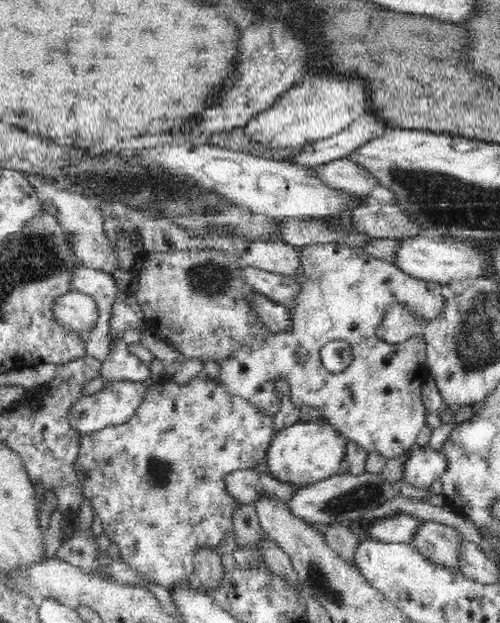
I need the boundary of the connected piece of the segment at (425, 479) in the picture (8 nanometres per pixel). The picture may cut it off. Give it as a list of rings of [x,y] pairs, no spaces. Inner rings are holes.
[[[429,446],[411,448],[410,460],[405,464],[406,472],[403,481],[407,481],[416,488],[430,488],[435,480],[440,480],[443,474],[447,473],[447,468],[449,468],[449,460],[442,450],[441,452],[440,450],[432,450]]]

